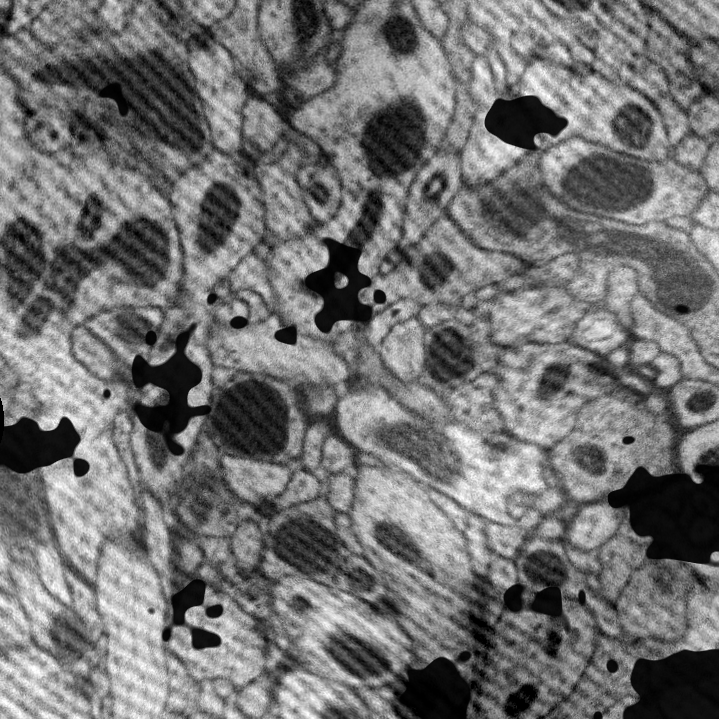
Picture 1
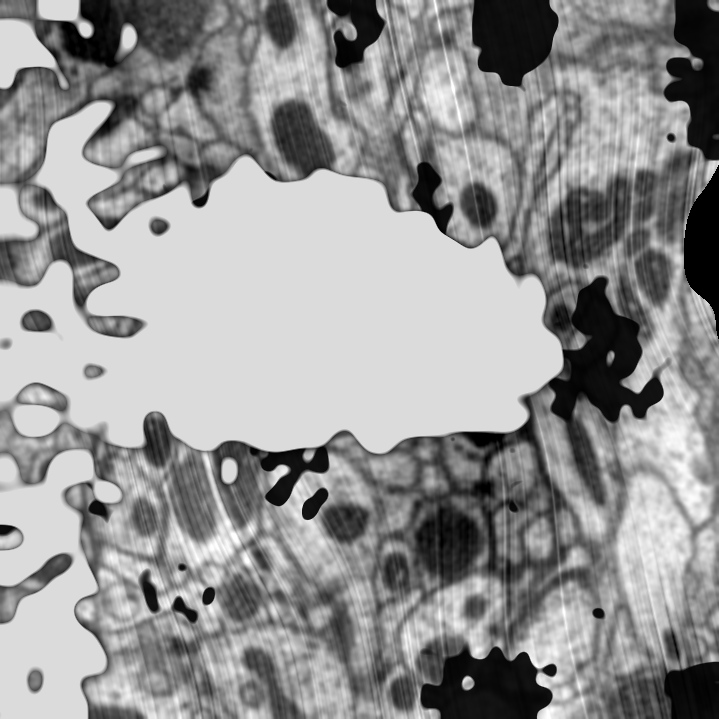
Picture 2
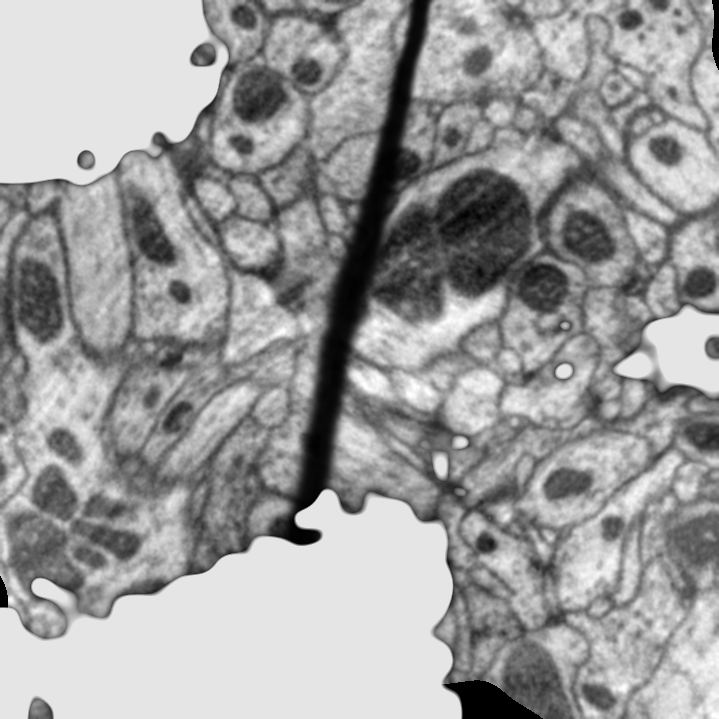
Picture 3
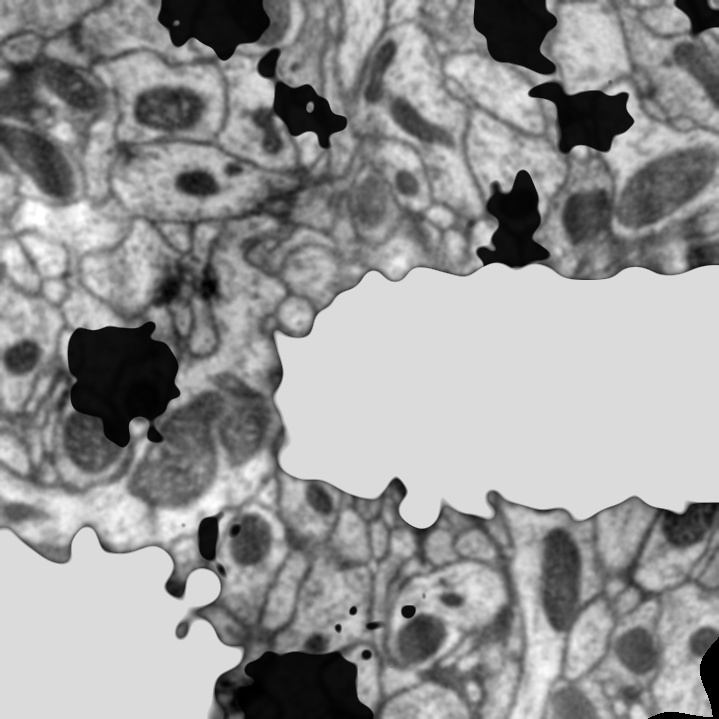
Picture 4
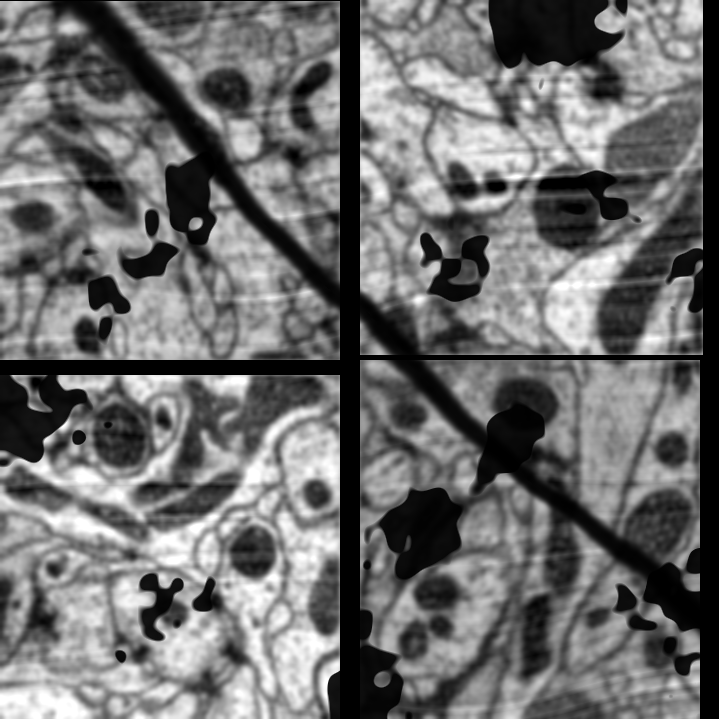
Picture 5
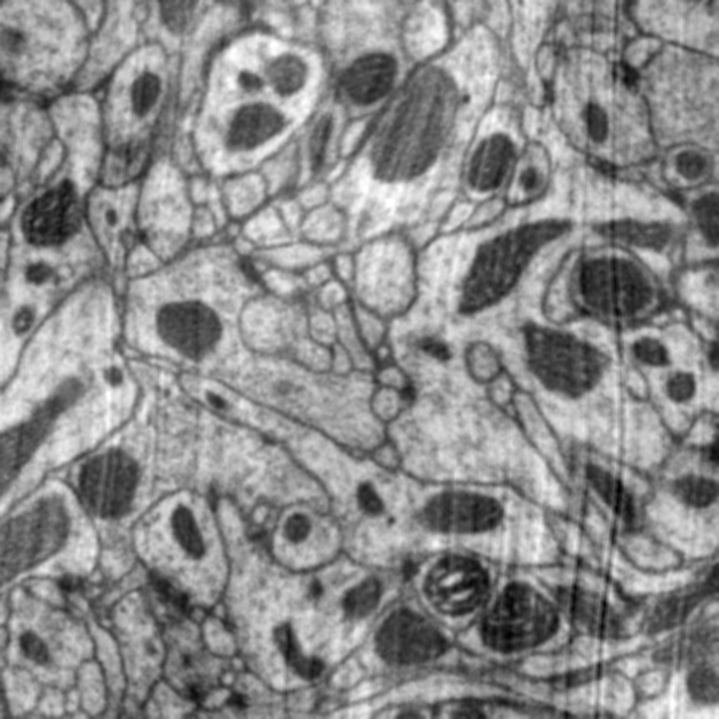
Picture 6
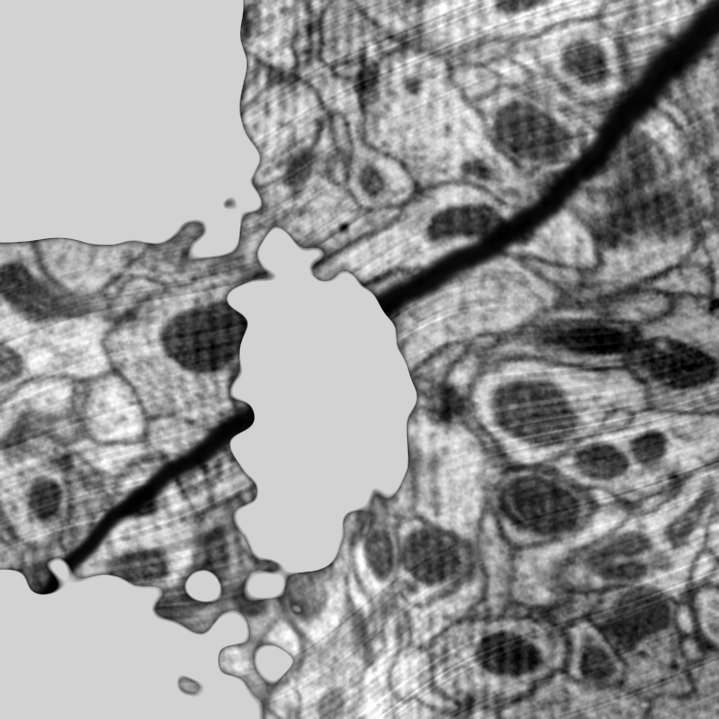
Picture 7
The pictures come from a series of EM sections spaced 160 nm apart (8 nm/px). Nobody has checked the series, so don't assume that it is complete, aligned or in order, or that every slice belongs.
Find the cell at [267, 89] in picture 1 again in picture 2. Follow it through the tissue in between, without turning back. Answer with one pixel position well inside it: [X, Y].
[403, 37]

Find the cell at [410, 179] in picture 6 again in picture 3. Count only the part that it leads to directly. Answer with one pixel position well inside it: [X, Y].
[365, 100]

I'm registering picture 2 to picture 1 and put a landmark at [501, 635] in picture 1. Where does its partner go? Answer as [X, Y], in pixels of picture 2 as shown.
[316, 658]

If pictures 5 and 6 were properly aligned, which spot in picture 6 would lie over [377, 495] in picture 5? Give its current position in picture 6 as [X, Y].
[345, 210]

